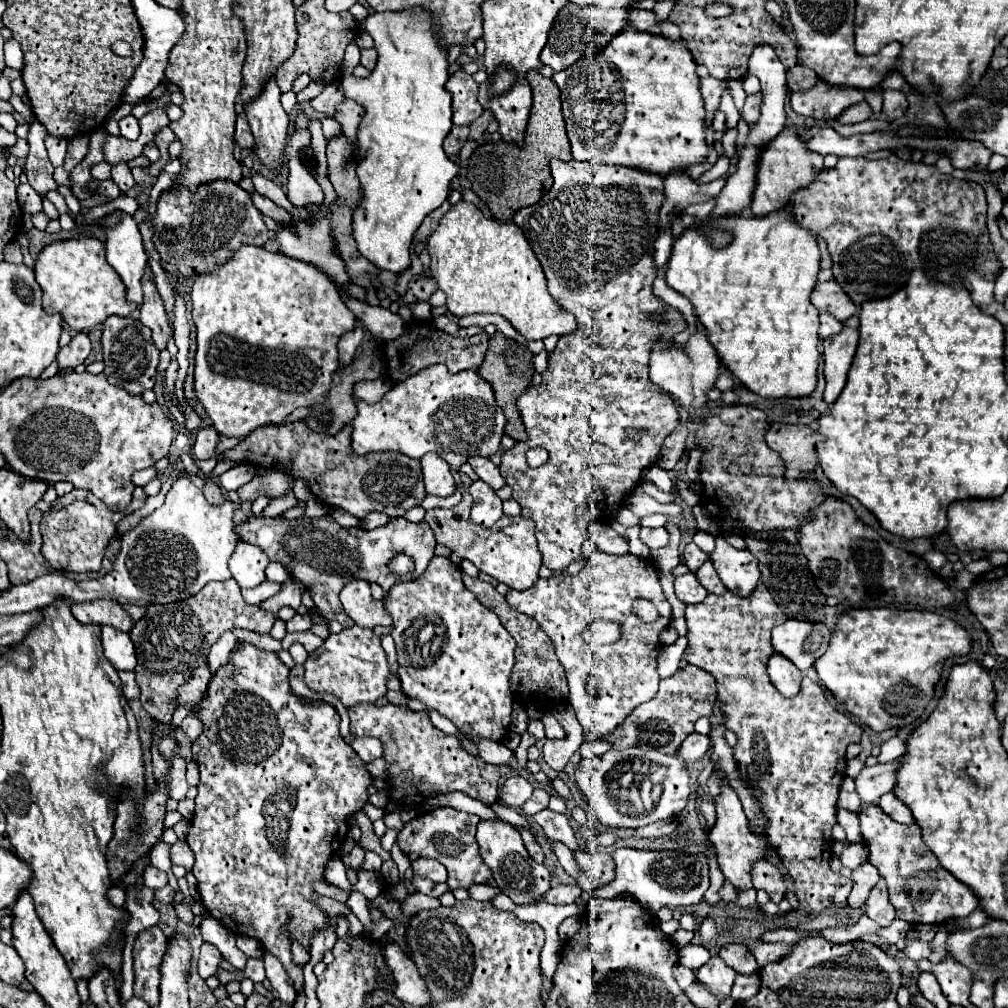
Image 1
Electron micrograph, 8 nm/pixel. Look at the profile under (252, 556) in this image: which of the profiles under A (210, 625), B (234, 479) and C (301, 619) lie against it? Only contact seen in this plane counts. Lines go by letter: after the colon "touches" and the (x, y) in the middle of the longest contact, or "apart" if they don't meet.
A: touches (236, 581)
B: apart
C: apart

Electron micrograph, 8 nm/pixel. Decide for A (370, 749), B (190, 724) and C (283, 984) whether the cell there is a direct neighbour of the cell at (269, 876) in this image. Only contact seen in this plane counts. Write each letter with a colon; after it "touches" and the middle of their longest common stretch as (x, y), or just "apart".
A: touches (357, 753)
B: touches (203, 727)
C: touches (285, 970)

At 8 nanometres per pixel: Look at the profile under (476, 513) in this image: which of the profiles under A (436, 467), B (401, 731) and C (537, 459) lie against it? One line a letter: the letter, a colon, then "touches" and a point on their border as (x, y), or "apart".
A: apart
B: apart
C: apart

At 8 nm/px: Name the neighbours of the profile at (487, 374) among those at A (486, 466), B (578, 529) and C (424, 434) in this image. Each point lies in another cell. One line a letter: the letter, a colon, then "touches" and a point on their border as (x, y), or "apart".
A: apart
B: touches (521, 415)
C: touches (494, 399)

